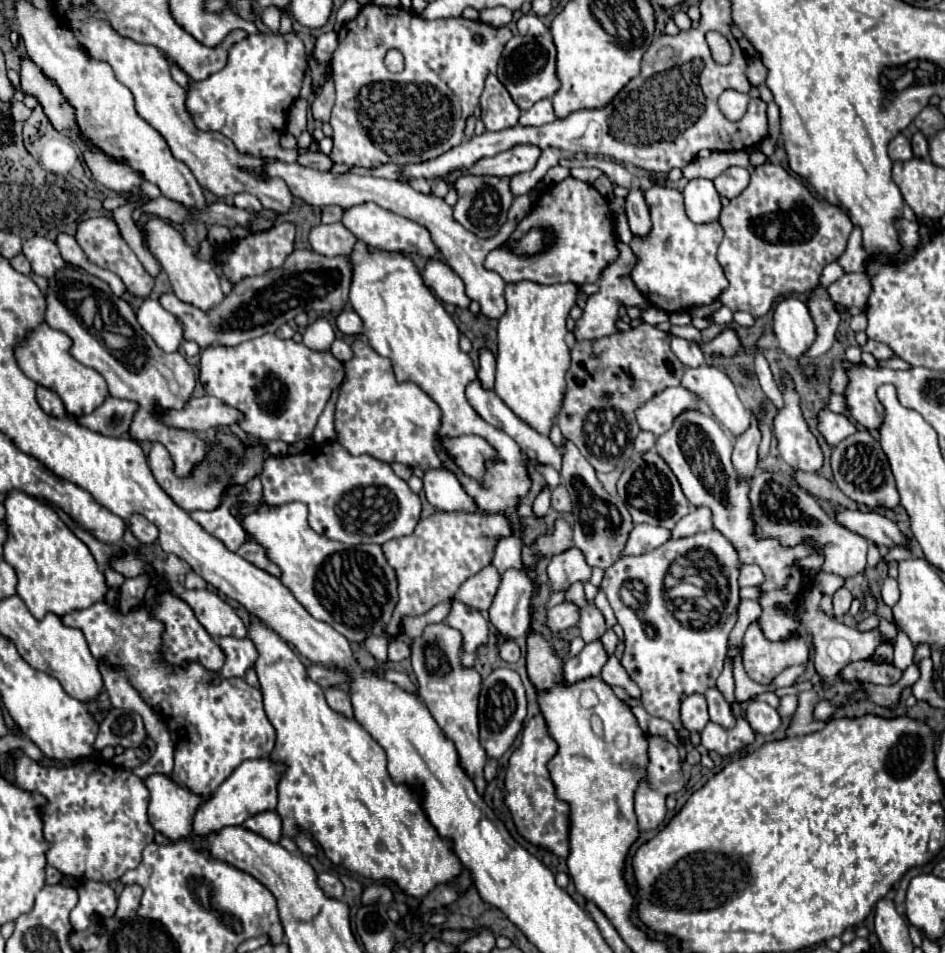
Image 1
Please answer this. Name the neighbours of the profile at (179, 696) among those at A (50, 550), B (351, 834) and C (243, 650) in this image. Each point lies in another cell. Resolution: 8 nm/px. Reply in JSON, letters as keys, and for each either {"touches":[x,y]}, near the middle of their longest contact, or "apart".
{"A":{"touches":[82,608]},"B":{"touches":[268,720]},"C":{"touches":[225,678]}}

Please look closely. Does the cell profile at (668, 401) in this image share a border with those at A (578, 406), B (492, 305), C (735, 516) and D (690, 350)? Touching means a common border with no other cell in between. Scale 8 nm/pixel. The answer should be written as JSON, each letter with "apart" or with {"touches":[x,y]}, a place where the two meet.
{"A":{"touches":[648,400]},"B":"apart","C":{"touches":[676,417]},"D":"apart"}

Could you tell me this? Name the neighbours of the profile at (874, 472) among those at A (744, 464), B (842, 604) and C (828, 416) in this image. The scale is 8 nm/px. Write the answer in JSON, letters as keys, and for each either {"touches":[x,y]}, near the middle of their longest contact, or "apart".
{"A":"apart","B":"apart","C":{"touches":[845,438]}}

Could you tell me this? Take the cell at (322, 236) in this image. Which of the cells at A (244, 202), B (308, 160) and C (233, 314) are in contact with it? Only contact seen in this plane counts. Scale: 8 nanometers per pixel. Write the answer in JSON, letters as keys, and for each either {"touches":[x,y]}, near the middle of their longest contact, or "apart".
{"A":"apart","B":"apart","C":{"touches":[326,255]}}

